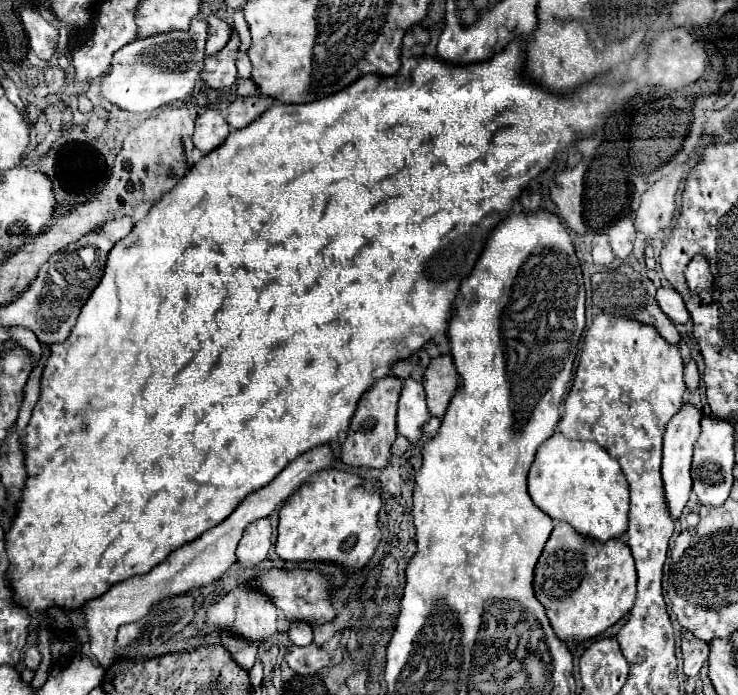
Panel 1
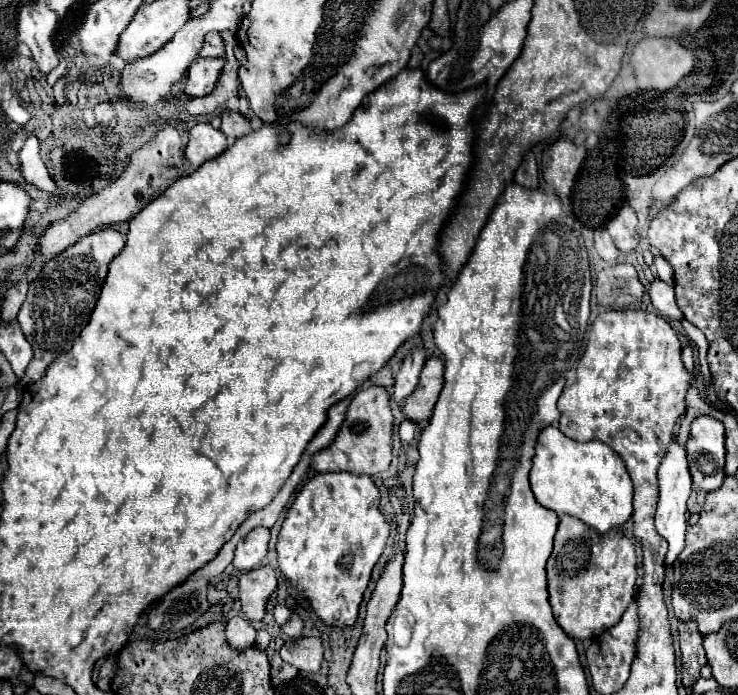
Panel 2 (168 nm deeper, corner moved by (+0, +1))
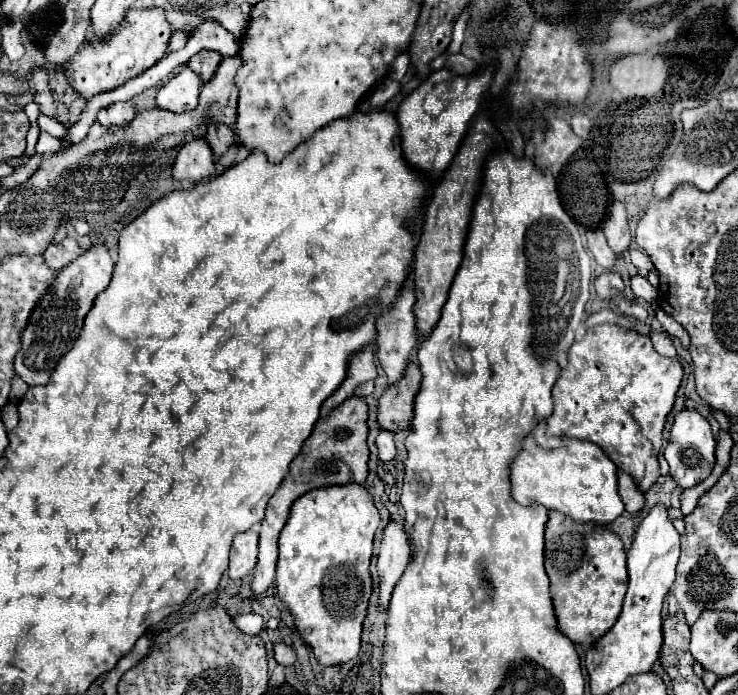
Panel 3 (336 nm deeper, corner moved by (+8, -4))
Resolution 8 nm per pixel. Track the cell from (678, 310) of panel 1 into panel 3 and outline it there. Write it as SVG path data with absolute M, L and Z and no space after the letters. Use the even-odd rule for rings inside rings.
M640 274L630 278L630 288L636 294L636 298L640 298L644 304L650 304L656 298L656 288Z

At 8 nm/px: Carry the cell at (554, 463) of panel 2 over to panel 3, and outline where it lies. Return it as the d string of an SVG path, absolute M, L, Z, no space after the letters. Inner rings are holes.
M538 420L536 428L522 440L522 450L510 464L510 488L512 498L520 504L536 502L578 522L610 524L624 512L614 462L592 442L546 436L544 420Z

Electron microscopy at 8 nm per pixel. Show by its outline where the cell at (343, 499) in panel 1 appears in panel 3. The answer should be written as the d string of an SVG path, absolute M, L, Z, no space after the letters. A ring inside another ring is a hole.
M352 482L348 486L318 488L298 498L290 510L286 526L280 532L276 590L282 604L290 610L300 636L312 648L314 658L322 666L340 666L358 658L362 622L366 618L372 594L372 576L368 566L372 558L372 540L378 524L380 514L372 502L372 496L364 486Z

